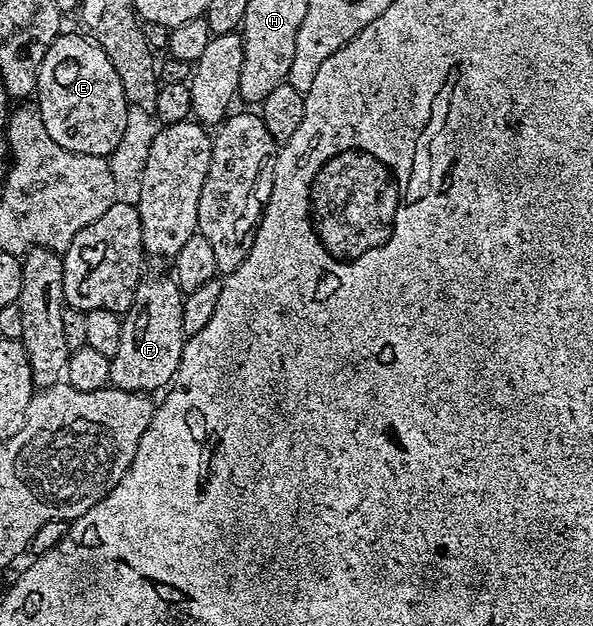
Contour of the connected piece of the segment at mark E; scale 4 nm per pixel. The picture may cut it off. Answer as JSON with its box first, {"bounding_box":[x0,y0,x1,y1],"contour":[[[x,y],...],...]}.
{"bounding_box":[35,32,129,158],"contour":[[[62,32],[43,55],[35,94],[35,108],[43,115],[47,135],[79,155],[108,158],[119,145],[126,130],[129,101],[119,83],[111,59],[88,36]]]}

